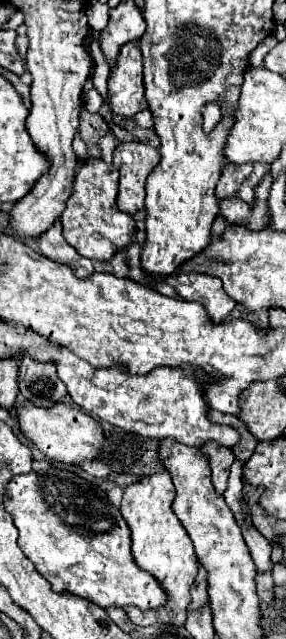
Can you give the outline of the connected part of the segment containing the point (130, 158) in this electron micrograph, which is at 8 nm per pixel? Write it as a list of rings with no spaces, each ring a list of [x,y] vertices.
[[[147,142],[117,144],[113,166],[119,170],[117,208],[127,214],[145,210],[145,180],[159,164],[159,152]]]

